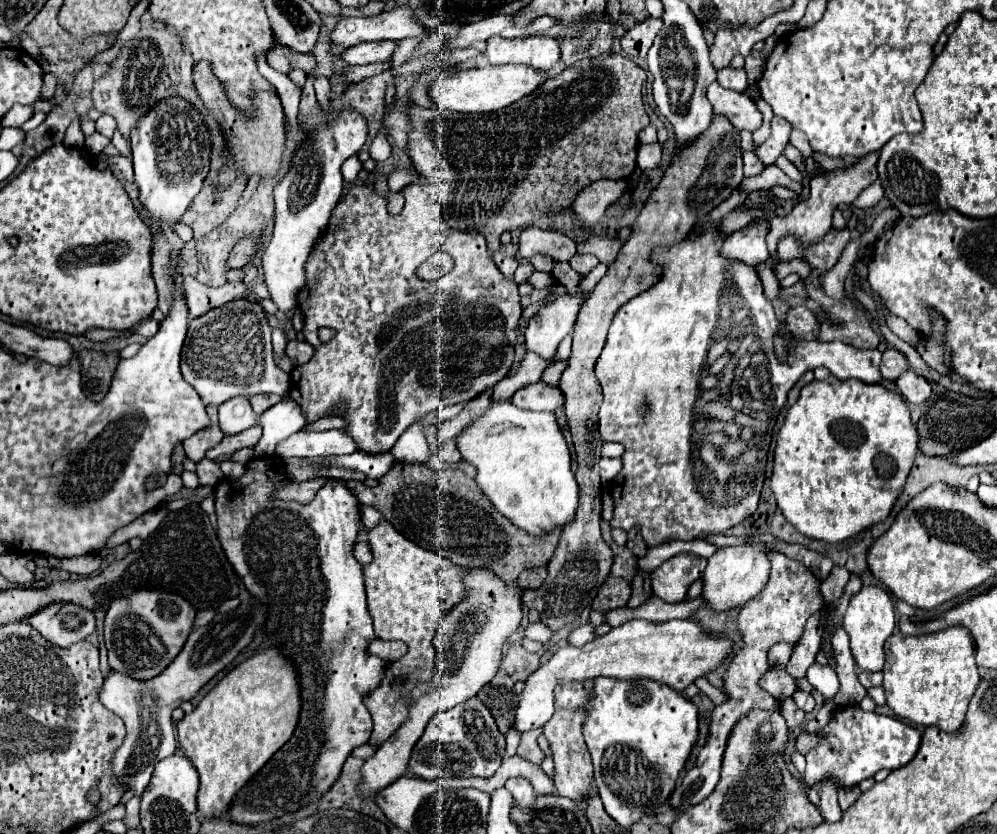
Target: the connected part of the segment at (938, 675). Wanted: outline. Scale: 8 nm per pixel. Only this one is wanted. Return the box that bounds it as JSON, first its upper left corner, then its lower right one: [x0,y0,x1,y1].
[884,626,980,732]

